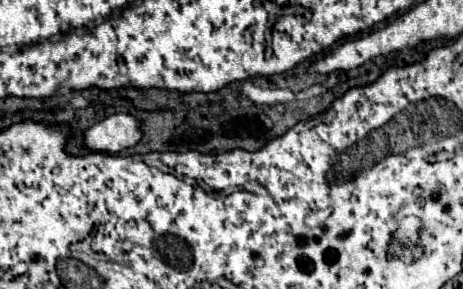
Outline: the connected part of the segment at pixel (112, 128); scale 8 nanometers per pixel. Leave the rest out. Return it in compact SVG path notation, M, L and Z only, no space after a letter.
M113 114L83 132L83 148L91 152L117 154L139 142L139 122L131 114Z

